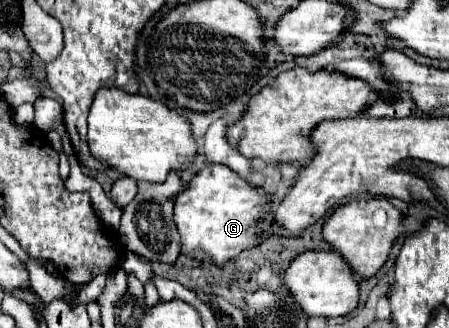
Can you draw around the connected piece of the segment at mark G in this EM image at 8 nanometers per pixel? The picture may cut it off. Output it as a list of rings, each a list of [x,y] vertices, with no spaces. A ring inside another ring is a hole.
[[[205,164],[175,198],[173,222],[181,236],[181,254],[199,262],[227,264],[239,252],[261,244],[263,222],[273,224],[269,196],[263,188],[253,188],[223,164]]]

